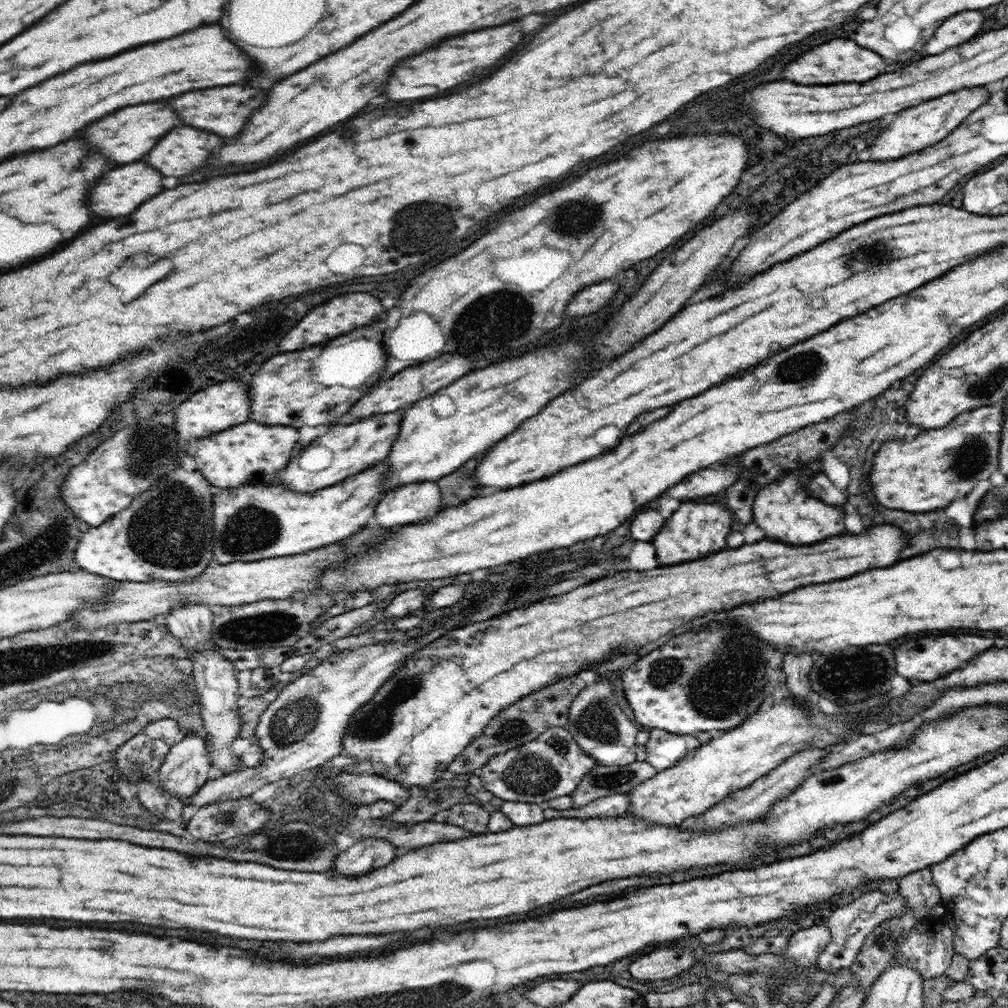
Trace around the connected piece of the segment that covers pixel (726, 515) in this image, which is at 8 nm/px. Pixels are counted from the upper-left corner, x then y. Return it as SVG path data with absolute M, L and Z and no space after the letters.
M696 500L682 501L680 508L674 511L672 518L666 522L666 526L654 536L654 546L658 552L658 562L662 566L672 566L680 562L690 562L698 558L706 558L710 554L720 552L726 548L726 538L730 534L730 524L732 524L731 508L727 504L720 505L718 501L700 501Z

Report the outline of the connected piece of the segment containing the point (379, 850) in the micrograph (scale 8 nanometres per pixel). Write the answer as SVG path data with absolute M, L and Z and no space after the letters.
M362 838L337 854L334 874L364 876L376 868L390 864L400 851L384 838Z

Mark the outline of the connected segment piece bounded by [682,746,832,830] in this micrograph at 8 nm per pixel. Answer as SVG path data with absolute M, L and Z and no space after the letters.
M806 746L806 750L802 750L802 752L798 752L796 756L788 758L784 764L780 764L778 768L774 768L772 772L768 772L766 776L762 776L760 780L752 782L752 784L746 786L746 788L737 790L732 796L726 796L722 804L708 808L706 814L686 818L686 820L682 822L682 828L686 828L686 830L688 830L688 828L690 828L690 830L696 830L696 828L698 828L698 830L714 830L714 828L718 828L718 826L726 826L726 824L736 822L736 820L738 820L738 822L740 822L740 820L754 820L754 818L762 816L764 812L768 812L768 808L772 808L774 802L778 802L778 800L782 800L784 796L788 796L790 792L794 792L794 790L812 774L810 768L816 766L830 750L832 750L832 748L820 750L820 748L808 748L808 746Z

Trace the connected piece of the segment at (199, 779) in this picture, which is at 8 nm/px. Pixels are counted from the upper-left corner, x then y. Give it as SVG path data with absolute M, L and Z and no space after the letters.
M188 734L178 744L174 744L160 765L159 779L162 791L186 802L192 794L199 792L208 783L208 770L212 765L210 753L206 749L206 741L199 734Z

